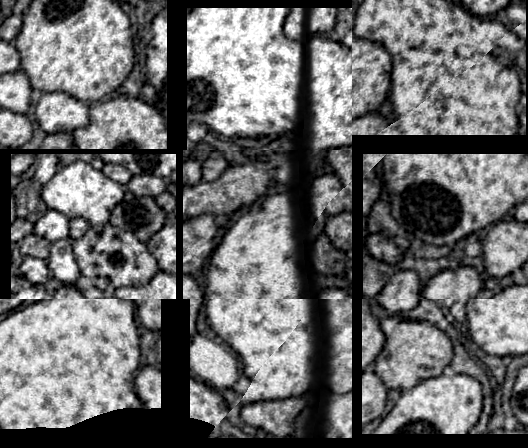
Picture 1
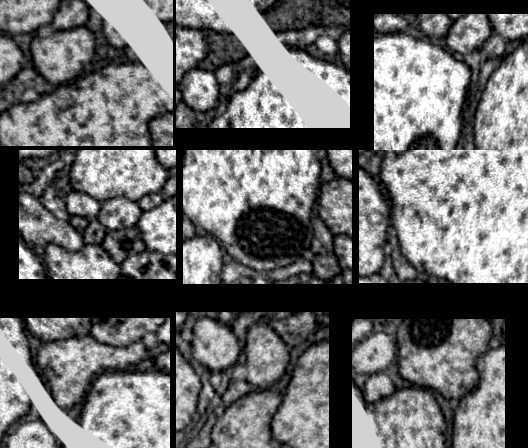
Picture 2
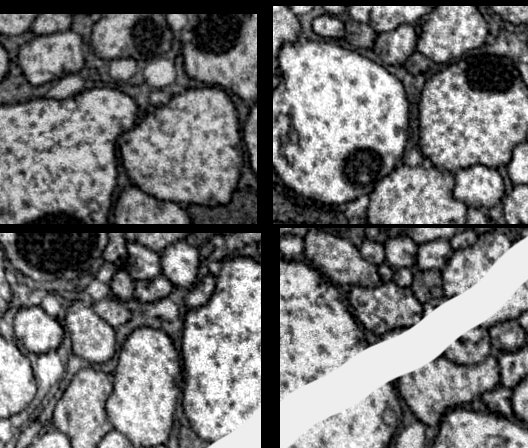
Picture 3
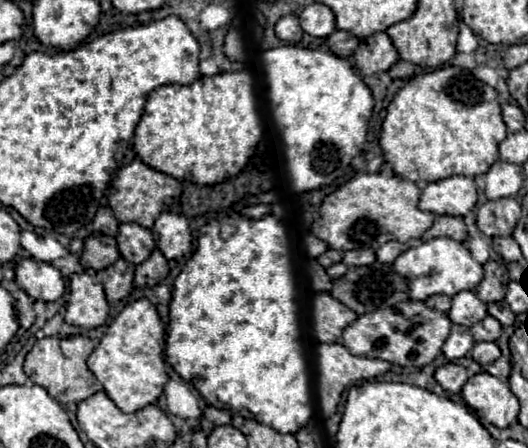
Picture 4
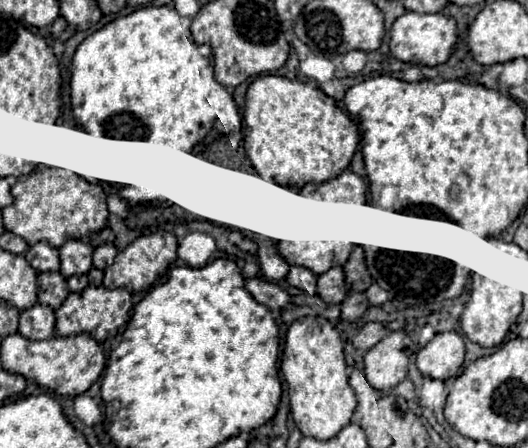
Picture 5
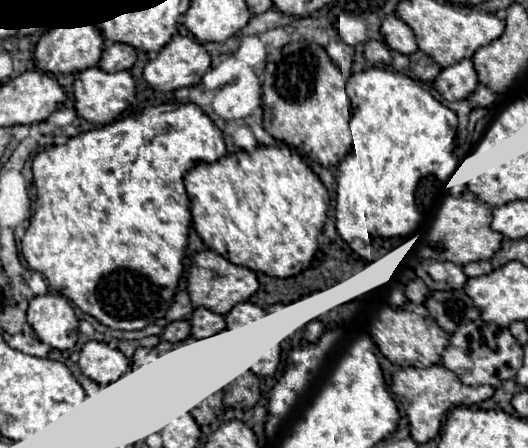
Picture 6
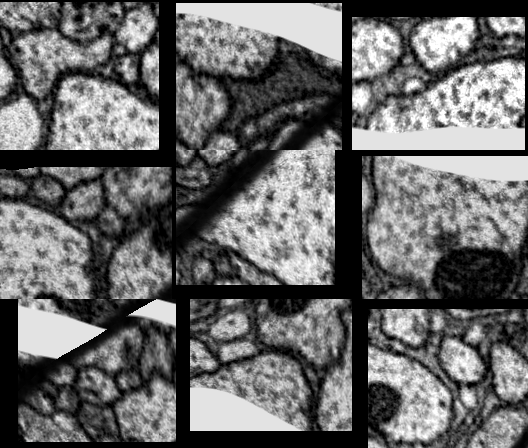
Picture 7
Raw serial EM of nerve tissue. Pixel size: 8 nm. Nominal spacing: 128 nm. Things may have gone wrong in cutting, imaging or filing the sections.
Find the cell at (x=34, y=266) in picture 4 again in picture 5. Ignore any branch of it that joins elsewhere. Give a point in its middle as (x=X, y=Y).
(x=441, y=357)

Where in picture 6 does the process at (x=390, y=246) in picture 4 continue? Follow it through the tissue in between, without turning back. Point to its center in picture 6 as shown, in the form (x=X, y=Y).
(x=474, y=270)

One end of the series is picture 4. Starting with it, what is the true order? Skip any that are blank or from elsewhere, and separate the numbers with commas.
4, 1, 6, 2, 7, 3, 5

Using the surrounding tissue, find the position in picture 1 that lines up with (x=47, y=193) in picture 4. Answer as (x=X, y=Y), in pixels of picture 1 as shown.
(x=454, y=198)

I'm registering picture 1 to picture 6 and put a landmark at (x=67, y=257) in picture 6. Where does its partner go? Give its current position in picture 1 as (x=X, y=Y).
(x=494, y=183)

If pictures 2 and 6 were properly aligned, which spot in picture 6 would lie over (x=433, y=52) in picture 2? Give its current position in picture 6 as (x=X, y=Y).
(x=426, y=98)

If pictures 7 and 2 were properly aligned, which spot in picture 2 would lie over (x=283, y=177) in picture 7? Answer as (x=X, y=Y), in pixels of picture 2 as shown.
(x=502, y=185)

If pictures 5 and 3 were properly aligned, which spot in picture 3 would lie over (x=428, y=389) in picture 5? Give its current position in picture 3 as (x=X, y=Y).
(x=54, y=366)

